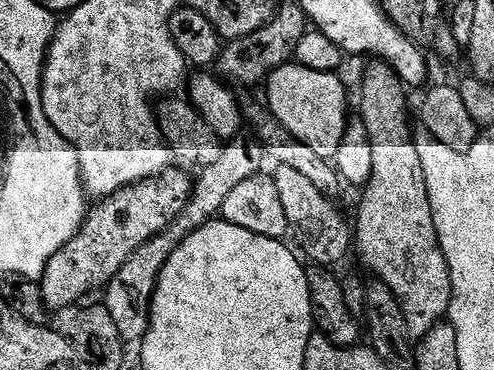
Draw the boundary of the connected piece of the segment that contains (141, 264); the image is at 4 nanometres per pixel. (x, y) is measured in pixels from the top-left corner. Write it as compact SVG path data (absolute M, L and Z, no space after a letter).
M239 135L229 138L228 144L223 148L220 159L212 163L206 169L197 174L192 185L192 196L190 201L172 219L172 223L163 231L157 233L148 243L136 247L132 259L116 271L116 275L104 287L104 304L108 315L112 315L112 320L116 323L116 328L120 331L120 339L128 347L141 346L142 340L146 338L146 332L150 326L150 308L152 299L156 291L156 283L160 279L160 271L164 263L176 251L176 247L192 231L204 227L209 221L215 220L221 214L224 207L224 199L228 199L232 187L244 183L249 177L257 177L263 172L262 164L268 161L266 148L262 146L262 141L256 135Z

